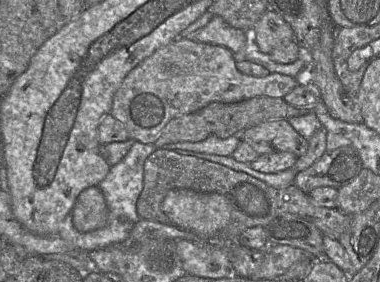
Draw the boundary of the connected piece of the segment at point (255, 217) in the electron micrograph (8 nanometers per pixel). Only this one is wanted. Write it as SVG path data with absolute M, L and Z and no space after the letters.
M156 149L144 163L143 189L136 204L139 218L170 224L169 218L161 209L161 204L166 194L174 189L220 193L227 197L231 204L230 221L217 233L217 238L207 239L217 243L237 243L237 238L244 230L255 226L265 227L275 217L284 213L298 215L312 222L323 235L338 239L348 229L350 216L352 216L337 208L317 205L295 184L284 189L275 188L245 172L236 171L209 160L192 155L181 155L175 150Z

